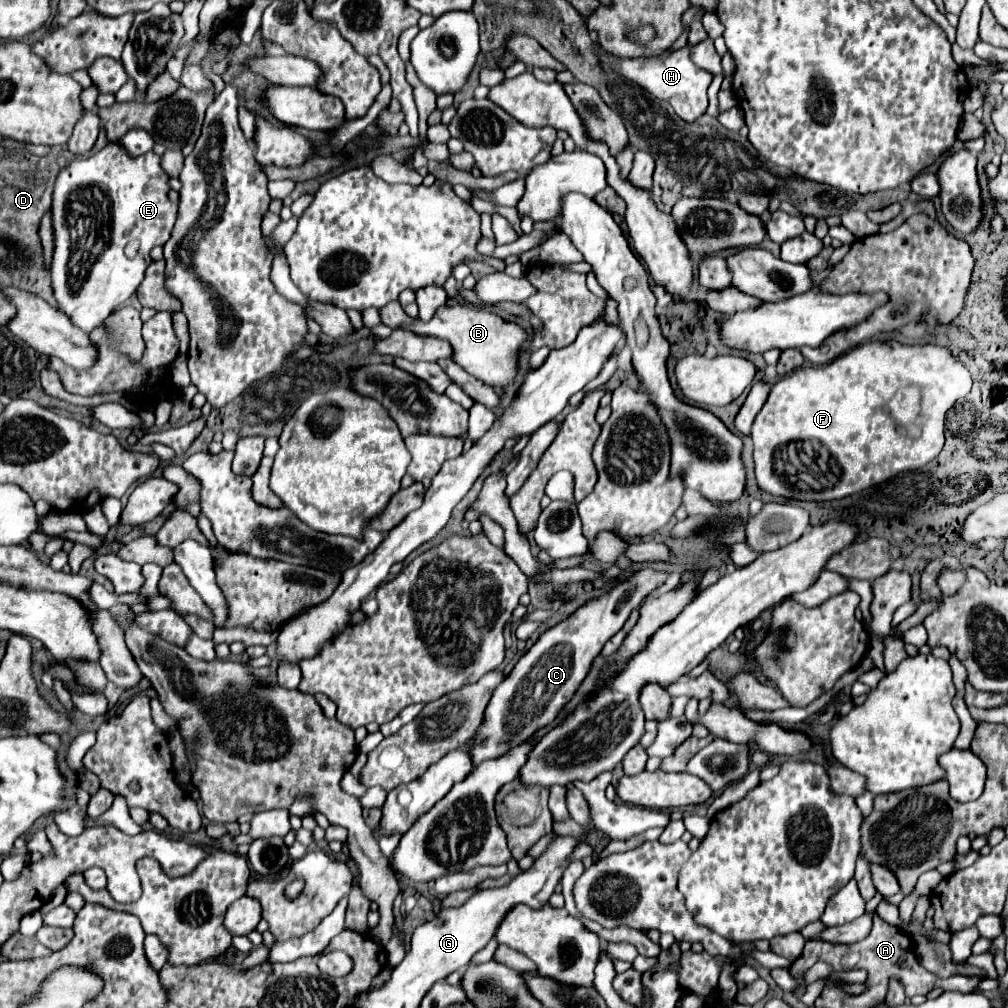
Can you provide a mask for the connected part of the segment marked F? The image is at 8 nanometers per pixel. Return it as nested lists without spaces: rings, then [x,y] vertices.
[[[871,340],[865,342],[843,356],[835,358],[831,364],[825,366],[809,366],[809,368],[799,368],[783,378],[779,378],[757,414],[751,430],[753,438],[753,458],[755,458],[755,478],[759,490],[771,494],[771,496],[781,496],[789,498],[787,484],[779,480],[773,472],[773,452],[779,448],[779,444],[789,444],[795,440],[819,440],[827,450],[829,450],[829,462],[827,462],[827,474],[833,464],[837,470],[833,470],[833,482],[821,484],[821,476],[817,476],[817,484],[809,492],[799,492],[803,500],[809,502],[825,502],[825,500],[841,500],[847,496],[853,496],[855,492],[861,492],[873,484],[885,482],[887,478],[899,474],[899,472],[909,472],[923,468],[927,462],[931,462],[943,448],[945,442],[945,414],[961,402],[973,386],[969,370],[951,356],[947,348],[935,346],[935,344],[925,344],[925,346],[905,346],[897,344],[895,340],[891,342],[879,342]]]

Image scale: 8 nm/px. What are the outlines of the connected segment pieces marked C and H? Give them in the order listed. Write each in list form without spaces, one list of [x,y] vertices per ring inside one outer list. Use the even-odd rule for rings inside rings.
[[[641,568],[609,592],[585,602],[567,620],[545,630],[527,654],[515,664],[513,672],[495,688],[493,698],[485,710],[481,728],[477,730],[475,748],[471,752],[473,764],[499,758],[509,748],[529,740],[537,730],[549,726],[561,708],[573,698],[575,690],[587,676],[593,658],[603,644],[623,628],[629,614],[667,580],[667,570]]]
[[[687,46],[673,52],[671,56],[665,56],[665,52],[663,52],[659,56],[643,56],[643,58],[629,58],[629,60],[619,60],[615,56],[609,56],[601,48],[599,48],[599,54],[601,54],[607,70],[619,70],[627,80],[639,84],[649,96],[659,98],[659,100],[667,100],[681,120],[695,122],[699,116],[705,114],[705,110],[707,110],[707,88],[713,80],[713,74],[697,68],[691,62]]]

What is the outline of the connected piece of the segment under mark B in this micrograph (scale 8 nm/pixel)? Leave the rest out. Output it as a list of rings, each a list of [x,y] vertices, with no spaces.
[[[461,304],[439,308],[429,322],[415,318],[411,324],[401,324],[399,328],[411,330],[419,336],[433,336],[433,338],[447,340],[453,350],[451,360],[455,360],[471,376],[475,376],[477,380],[483,380],[485,384],[489,384],[493,388],[501,388],[501,386],[513,382],[513,378],[517,374],[515,352],[527,340],[527,332],[523,328],[519,328],[517,324],[505,322],[495,312],[473,310],[473,308],[461,306]]]

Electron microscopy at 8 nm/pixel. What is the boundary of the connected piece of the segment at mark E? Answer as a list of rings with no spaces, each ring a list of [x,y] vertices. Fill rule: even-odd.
[[[111,142],[101,152],[85,160],[73,160],[57,174],[51,202],[55,232],[55,252],[51,264],[53,292],[59,308],[77,322],[83,332],[97,328],[113,310],[129,300],[141,284],[147,264],[151,264],[151,248],[169,240],[177,216],[177,204],[167,198],[169,176],[163,172],[159,162],[161,158],[153,152],[133,158],[119,144]]]

